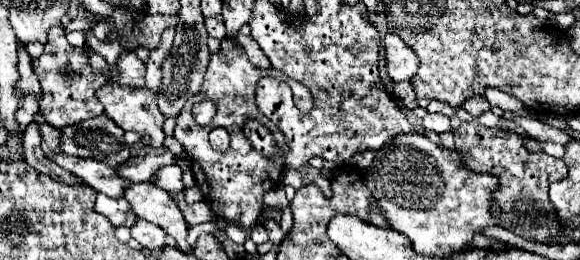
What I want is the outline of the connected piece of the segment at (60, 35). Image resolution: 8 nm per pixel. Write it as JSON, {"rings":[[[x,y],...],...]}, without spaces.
{"rings":[[[56,25],[48,33],[48,43],[44,45],[44,53],[32,61],[34,73],[42,85],[42,101],[40,113],[42,117],[56,129],[64,129],[66,125],[74,125],[98,115],[104,115],[104,107],[96,97],[96,89],[108,83],[104,73],[92,73],[88,65],[88,53],[82,47],[72,47],[66,41],[66,33],[62,25]]]}

